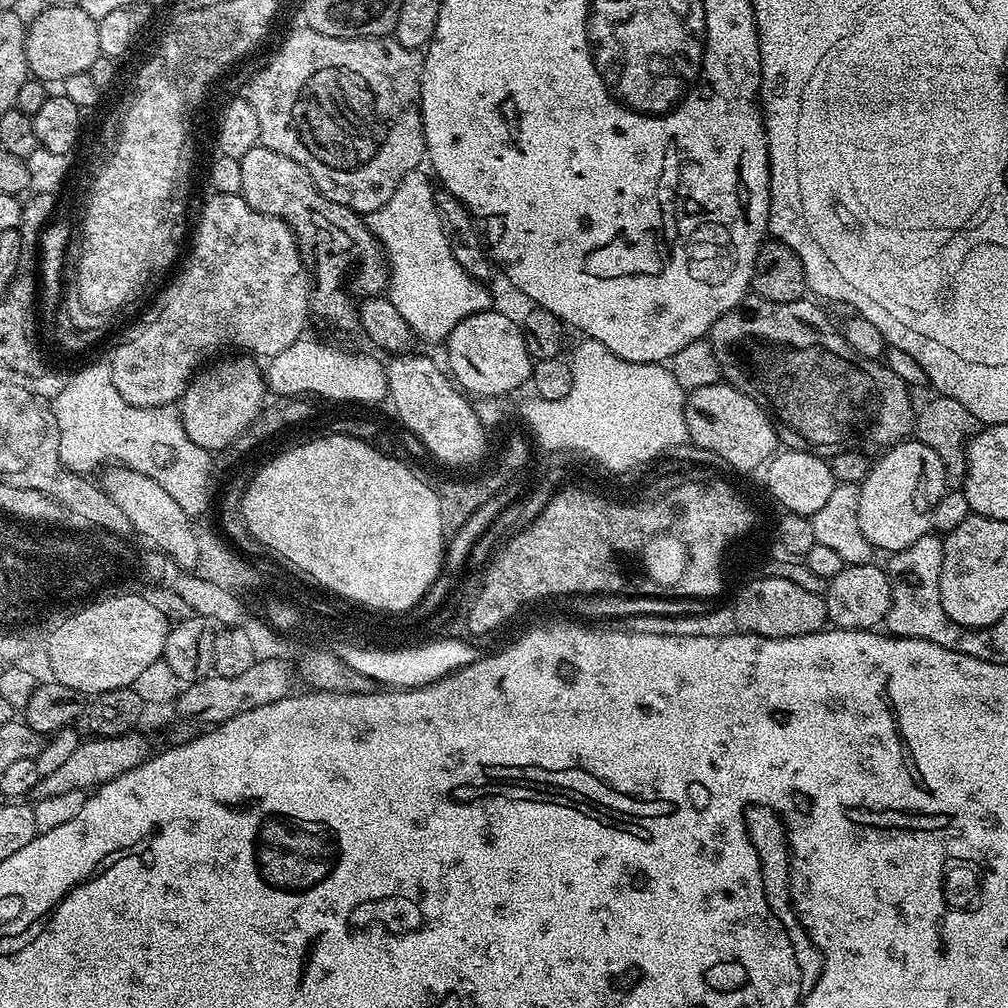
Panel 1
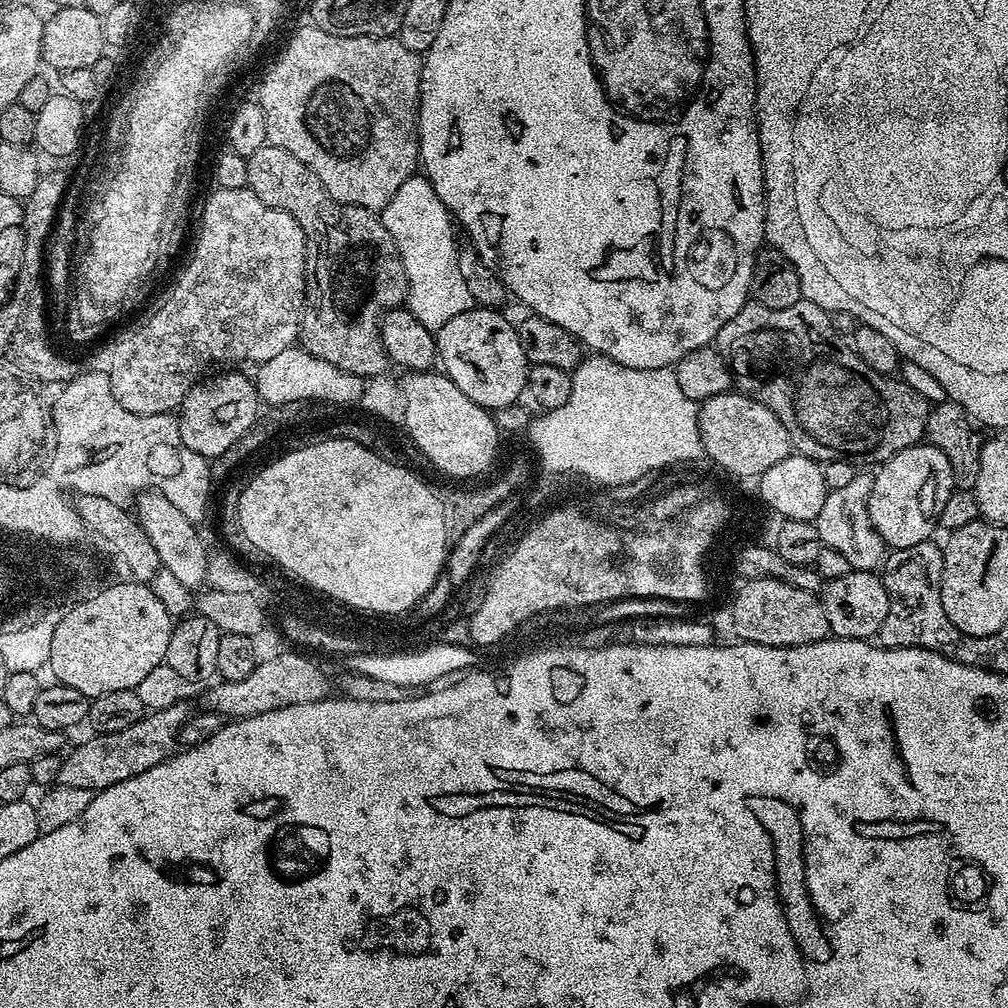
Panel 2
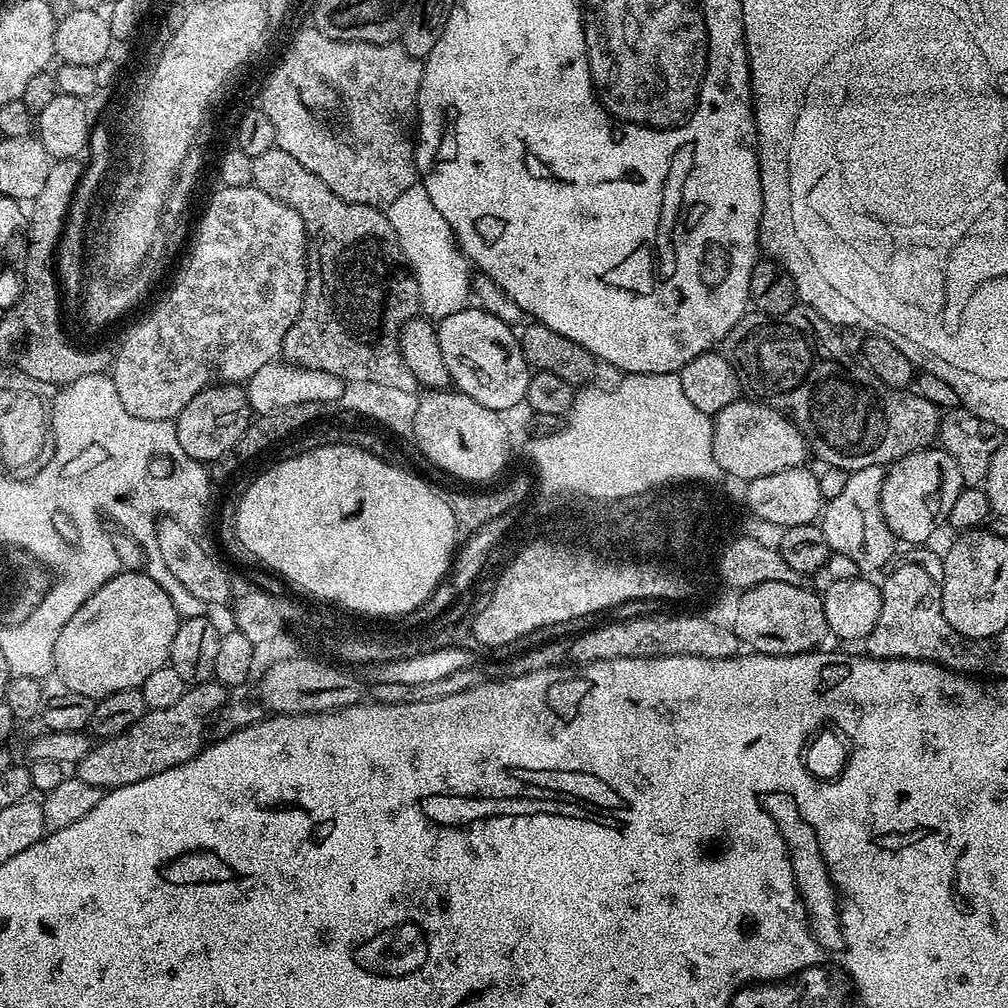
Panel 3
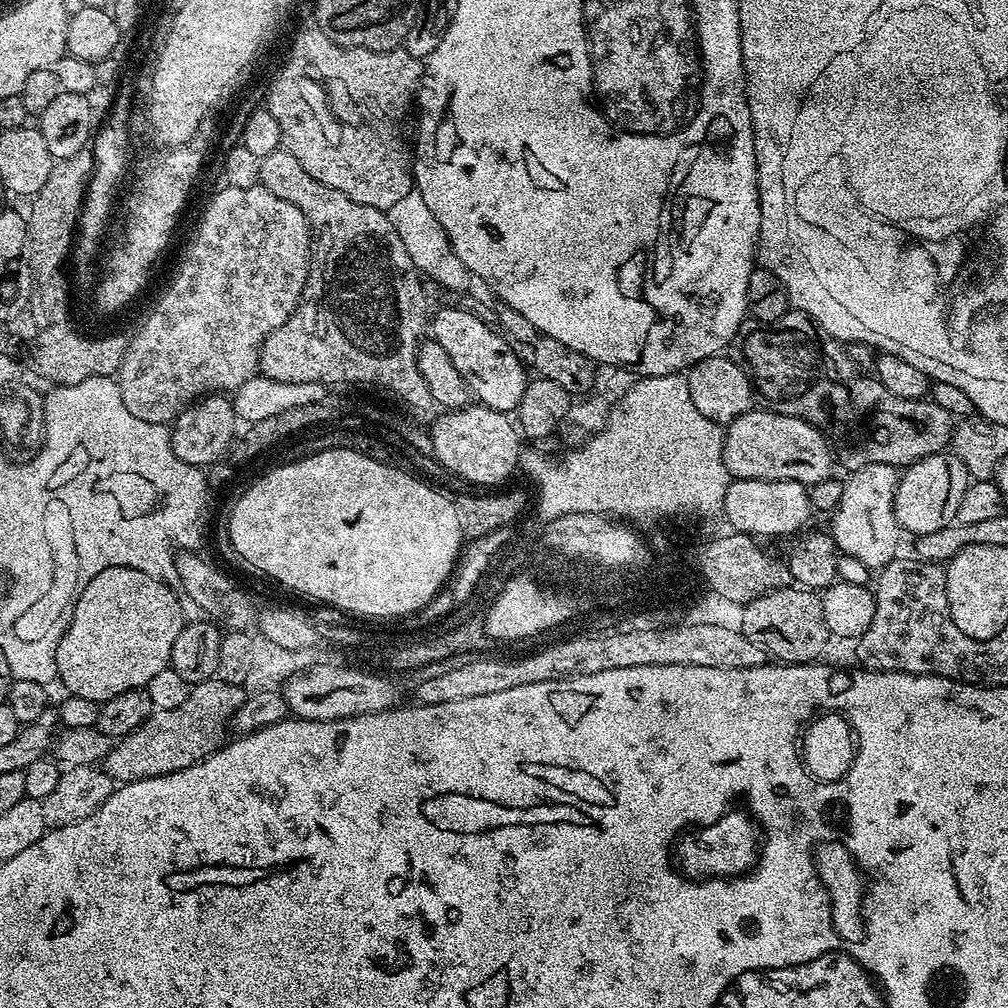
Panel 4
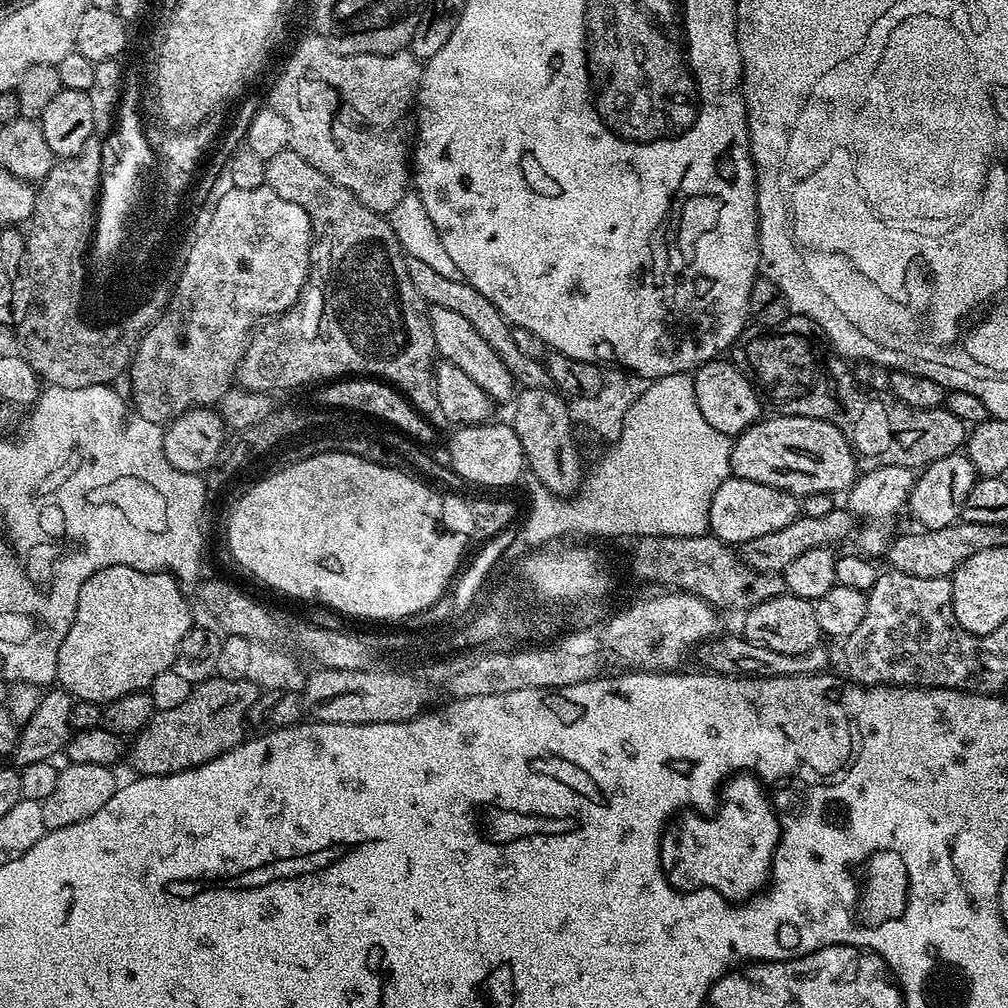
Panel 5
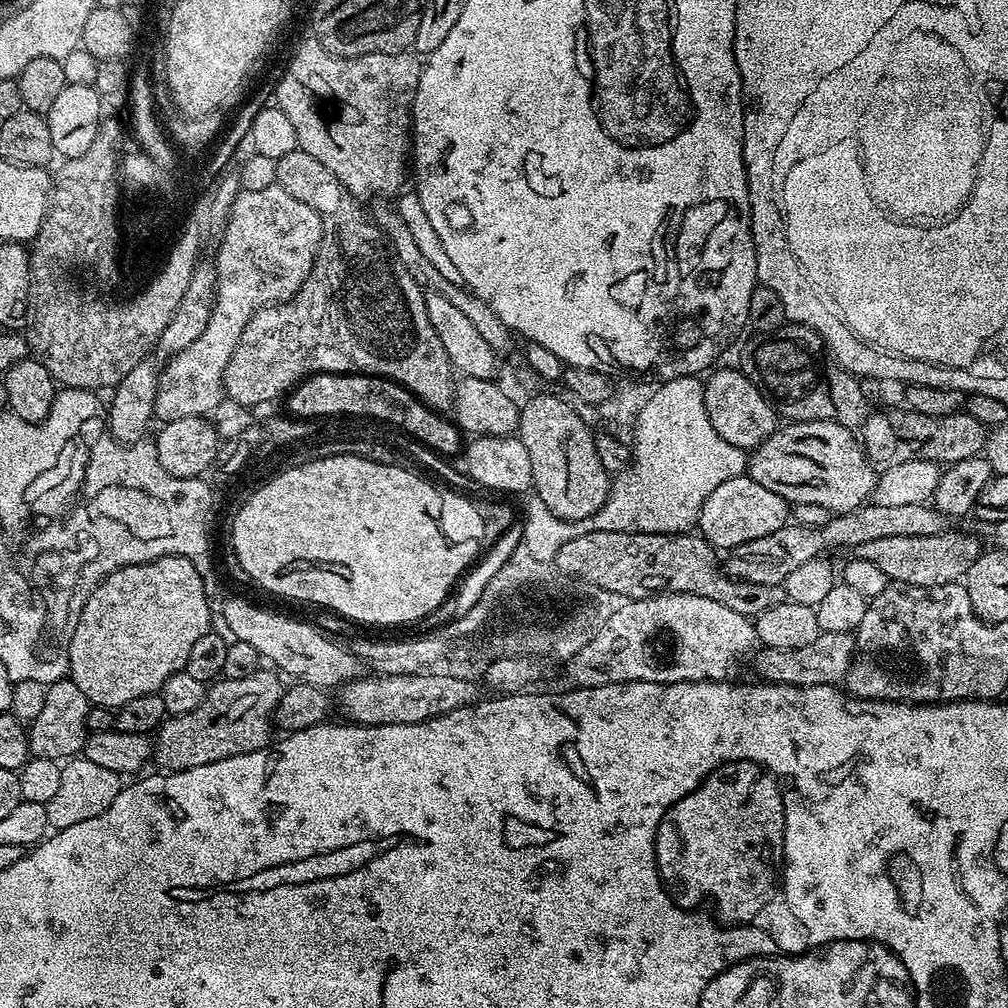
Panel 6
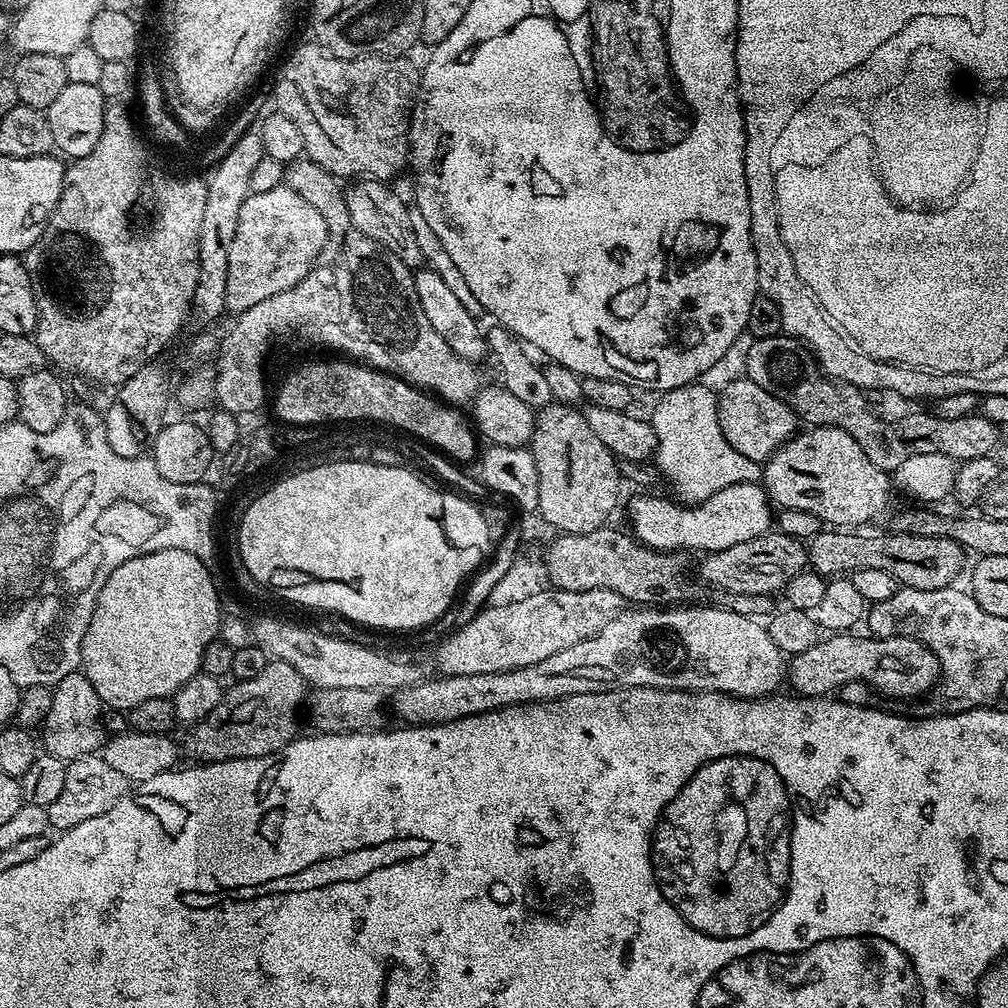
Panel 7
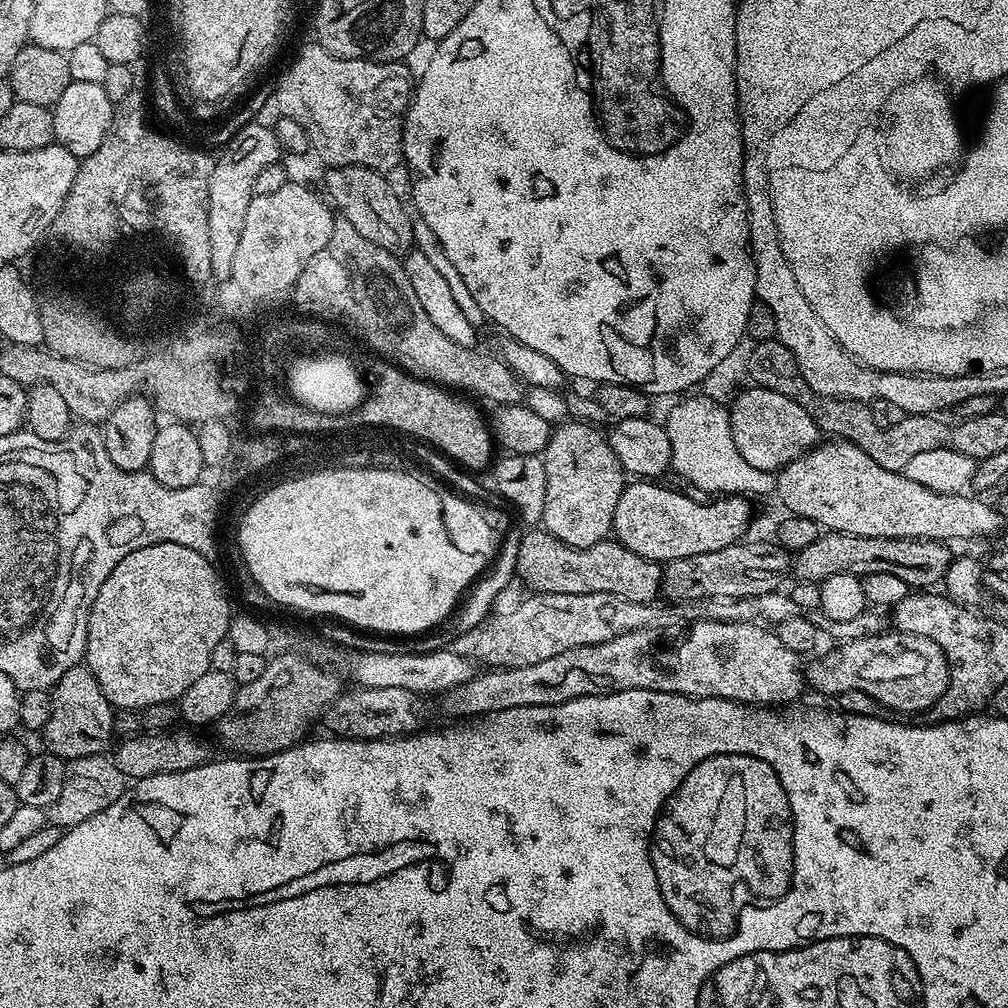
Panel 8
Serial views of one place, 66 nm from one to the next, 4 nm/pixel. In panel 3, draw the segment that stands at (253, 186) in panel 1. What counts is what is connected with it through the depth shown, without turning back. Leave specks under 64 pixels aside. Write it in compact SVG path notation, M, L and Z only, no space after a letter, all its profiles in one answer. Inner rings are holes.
M274 147L266 150L266 154L253 156L252 161L254 162L253 185L258 190L270 194L270 198L274 198L278 202L282 202L286 206L293 208L302 218L310 241L308 285L304 291L304 305L300 311L300 317L296 319L294 326L290 326L290 330L284 339L284 347L282 349L283 359L289 364L297 364L299 368L322 370L326 374L334 374L345 382L379 382L381 385L394 386L395 389L416 392L418 388L416 376L410 370L410 366L406 366L406 362L400 353L400 331L406 322L417 319L420 312L420 291L418 290L418 282L413 278L404 259L404 252L400 248L398 238L394 234L394 226L390 226L387 215L379 208L371 208L365 204L348 204L342 198L338 198L338 194L334 194L334 190L330 190L330 186L326 186L326 182L322 182L322 178L310 174L310 170L306 170L306 166L302 166L302 162L298 162L298 158L293 158L290 154L286 154L286 150L282 150L281 148Z

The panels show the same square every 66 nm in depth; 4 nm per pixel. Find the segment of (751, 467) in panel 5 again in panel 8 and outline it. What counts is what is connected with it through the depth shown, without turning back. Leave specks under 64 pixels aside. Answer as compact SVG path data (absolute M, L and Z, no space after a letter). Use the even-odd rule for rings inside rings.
M828 438L817 443L809 452L803 452L785 468L781 468L775 473L775 478L775 495L780 496L781 502L788 507L787 511L793 516L812 519L821 529L829 532L858 534L866 538L953 542L952 540L976 540L979 536L992 536L1006 524L1005 517L1000 515L999 510L984 501L987 499L972 494L955 496L926 490L926 486L918 486L918 482L906 479L903 472L891 472L878 466L878 462L874 462L874 458L870 458L870 454L866 454L866 450L862 450L857 444L839 438Z

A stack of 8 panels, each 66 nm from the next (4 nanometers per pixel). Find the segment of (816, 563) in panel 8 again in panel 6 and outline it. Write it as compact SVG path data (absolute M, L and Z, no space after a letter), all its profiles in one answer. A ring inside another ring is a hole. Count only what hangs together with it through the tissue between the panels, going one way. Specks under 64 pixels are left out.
M947 530L929 537L888 537L875 538L874 541L862 542L854 549L854 555L874 562L888 575L889 581L910 586L943 588L955 585L959 578L967 577L970 566L980 557L982 541L967 530L954 532Z

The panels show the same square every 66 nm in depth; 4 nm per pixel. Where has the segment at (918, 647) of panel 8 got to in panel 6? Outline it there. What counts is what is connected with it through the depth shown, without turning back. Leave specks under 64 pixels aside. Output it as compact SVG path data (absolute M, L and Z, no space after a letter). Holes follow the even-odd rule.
M821 632L814 642L807 646L798 646L798 650L761 647L751 657L750 664L761 681L786 686L822 686L839 685L847 677L848 667L857 655L856 642L850 632Z

